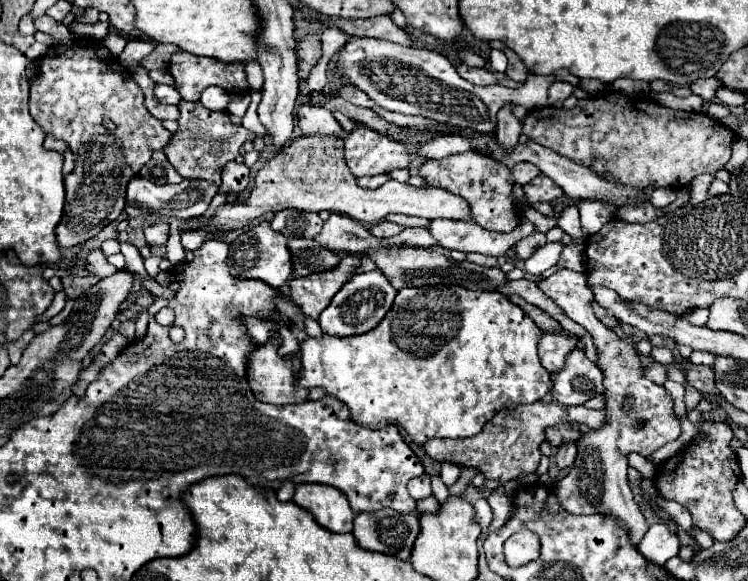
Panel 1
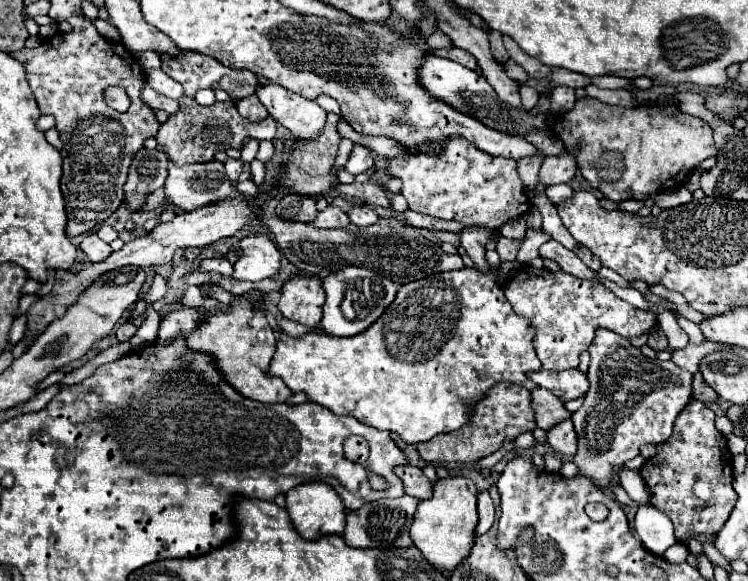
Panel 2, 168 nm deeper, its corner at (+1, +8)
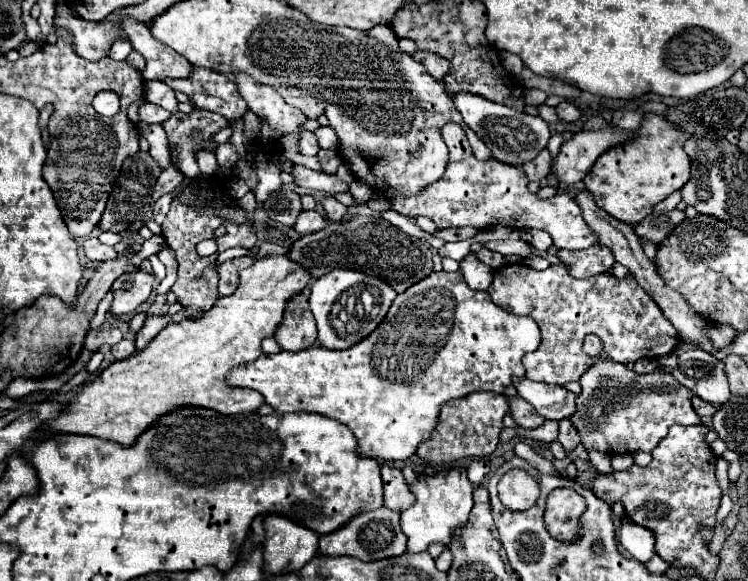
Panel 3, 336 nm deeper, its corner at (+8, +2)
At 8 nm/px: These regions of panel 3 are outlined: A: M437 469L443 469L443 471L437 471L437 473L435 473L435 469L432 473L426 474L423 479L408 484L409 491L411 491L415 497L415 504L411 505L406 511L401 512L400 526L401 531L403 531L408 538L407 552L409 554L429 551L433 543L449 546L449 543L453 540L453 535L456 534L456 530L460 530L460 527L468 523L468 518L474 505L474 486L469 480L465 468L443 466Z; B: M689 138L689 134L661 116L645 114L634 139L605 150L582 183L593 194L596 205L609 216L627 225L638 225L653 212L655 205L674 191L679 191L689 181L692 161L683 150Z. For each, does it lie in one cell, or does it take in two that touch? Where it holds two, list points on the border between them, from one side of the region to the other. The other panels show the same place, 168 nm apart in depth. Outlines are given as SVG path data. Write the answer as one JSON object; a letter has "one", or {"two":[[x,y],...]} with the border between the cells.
{"A":"one","B":"one"}

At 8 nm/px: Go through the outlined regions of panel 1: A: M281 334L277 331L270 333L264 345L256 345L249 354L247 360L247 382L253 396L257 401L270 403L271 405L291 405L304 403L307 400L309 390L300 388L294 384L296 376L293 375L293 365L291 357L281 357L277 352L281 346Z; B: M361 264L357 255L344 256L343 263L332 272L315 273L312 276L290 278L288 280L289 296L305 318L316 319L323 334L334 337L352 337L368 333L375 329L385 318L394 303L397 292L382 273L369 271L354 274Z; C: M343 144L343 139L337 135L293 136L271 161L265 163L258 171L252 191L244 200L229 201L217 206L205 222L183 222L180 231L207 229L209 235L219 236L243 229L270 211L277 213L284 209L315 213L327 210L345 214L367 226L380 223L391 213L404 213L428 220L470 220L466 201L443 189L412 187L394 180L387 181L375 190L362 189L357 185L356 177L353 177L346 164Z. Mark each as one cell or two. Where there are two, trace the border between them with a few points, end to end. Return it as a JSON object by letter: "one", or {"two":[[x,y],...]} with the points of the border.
{"A":"one","B":{"two":[[353,273],[333,294],[329,303],[318,316],[318,320]]},"C":"one"}

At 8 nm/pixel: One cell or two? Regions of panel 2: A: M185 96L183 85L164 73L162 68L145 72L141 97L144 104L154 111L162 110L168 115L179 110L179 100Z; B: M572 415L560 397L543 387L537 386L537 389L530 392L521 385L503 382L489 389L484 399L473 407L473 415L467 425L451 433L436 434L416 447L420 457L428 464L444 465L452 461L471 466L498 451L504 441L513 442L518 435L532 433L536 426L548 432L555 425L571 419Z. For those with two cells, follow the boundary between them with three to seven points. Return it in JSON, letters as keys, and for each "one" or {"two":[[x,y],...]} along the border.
{"A":{"two":[[144,79],[148,85],[158,92],[178,100]]},"B":{"two":[[531,392],[531,407],[534,411],[537,425]]}}

